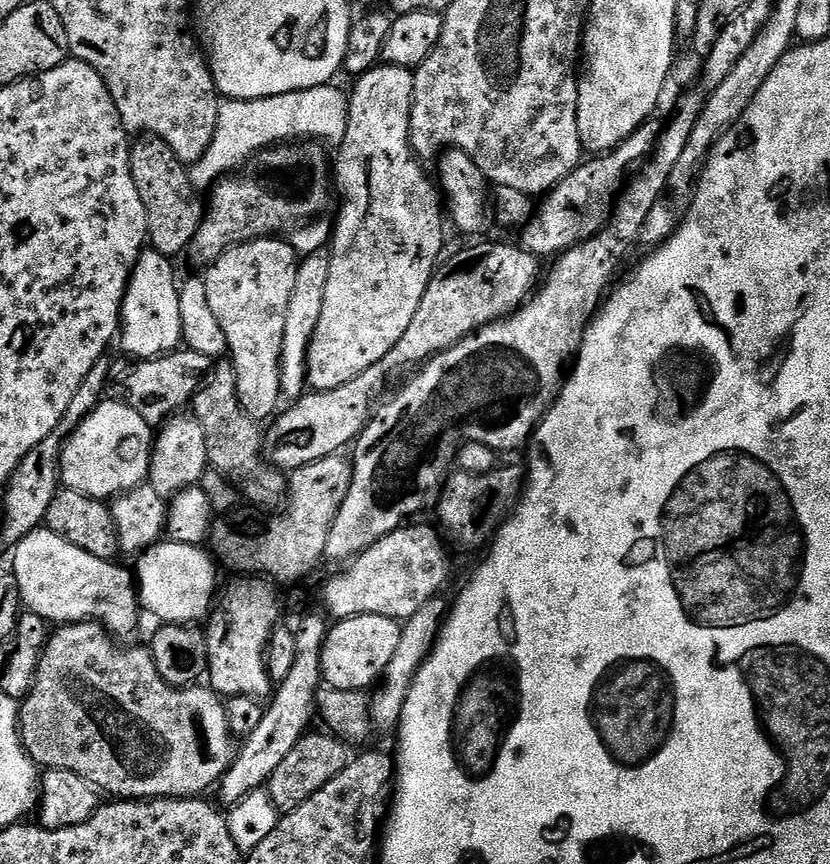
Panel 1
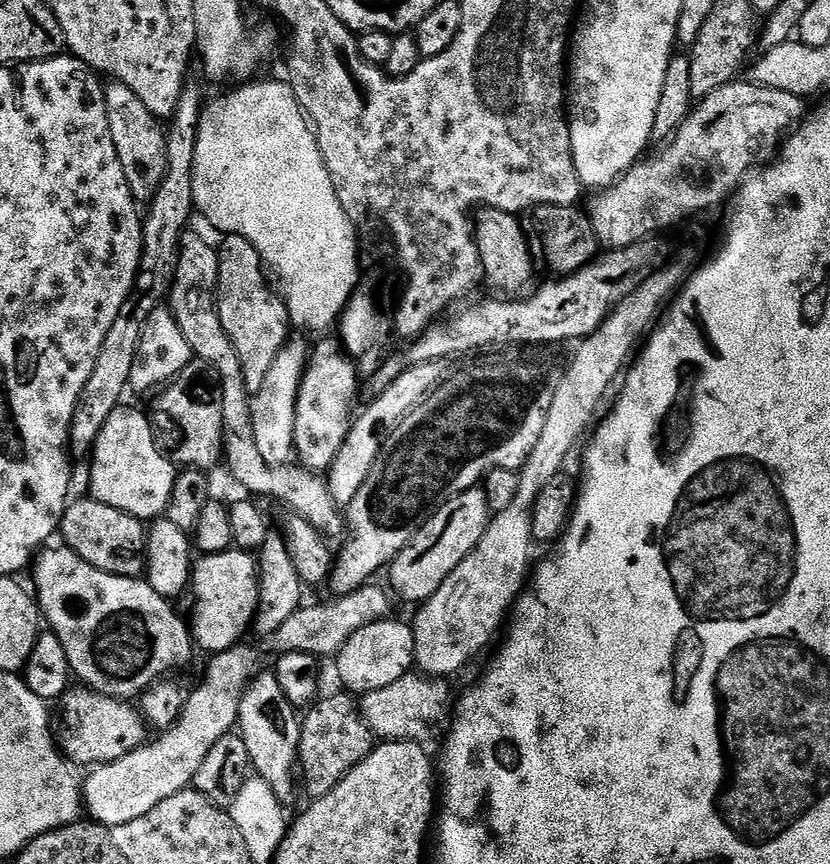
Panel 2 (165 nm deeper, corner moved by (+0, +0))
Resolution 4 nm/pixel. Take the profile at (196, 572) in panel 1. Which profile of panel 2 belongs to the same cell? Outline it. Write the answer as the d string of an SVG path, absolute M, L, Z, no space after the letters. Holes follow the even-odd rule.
M229 550L201 555L193 563L190 596L196 599L196 613L190 616L190 631L197 649L207 654L225 652L241 643L253 627L260 601L260 569L251 552Z

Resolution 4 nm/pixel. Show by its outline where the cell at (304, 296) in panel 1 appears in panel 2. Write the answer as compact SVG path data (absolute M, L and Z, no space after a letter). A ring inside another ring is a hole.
M291 340L280 349L270 370L266 370L266 379L262 390L251 397L252 437L258 446L258 454L270 466L289 463L294 456L294 410L298 402L298 390L304 377L304 368L308 364L310 344L304 340Z

